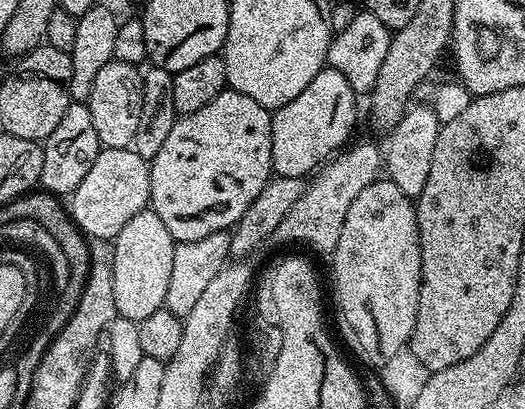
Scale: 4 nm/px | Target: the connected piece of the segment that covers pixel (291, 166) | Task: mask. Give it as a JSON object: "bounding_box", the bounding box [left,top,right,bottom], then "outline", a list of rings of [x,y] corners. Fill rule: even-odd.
{"bounding_box":[270,66,357,179],"outline":[[[325,66],[294,101],[275,108],[270,133],[273,172],[282,178],[304,179],[329,162],[347,144],[344,142],[356,123],[356,102],[357,93],[350,89],[346,77]]]}

